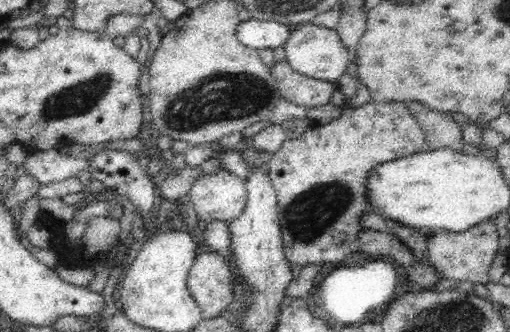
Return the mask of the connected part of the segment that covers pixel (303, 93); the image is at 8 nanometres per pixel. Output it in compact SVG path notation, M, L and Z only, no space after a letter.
M285 58L271 67L271 73L281 98L296 106L304 106L307 109L310 106L324 106L332 100L335 84L294 72Z

